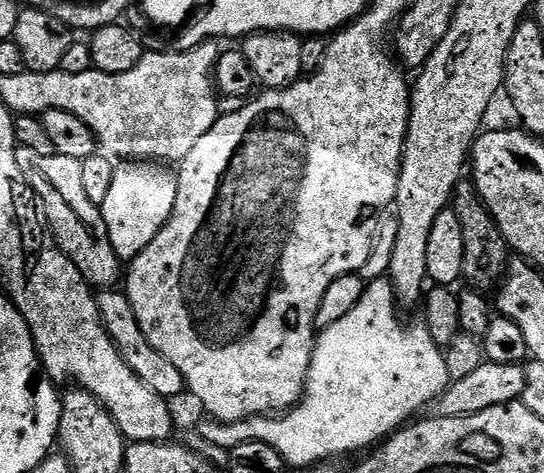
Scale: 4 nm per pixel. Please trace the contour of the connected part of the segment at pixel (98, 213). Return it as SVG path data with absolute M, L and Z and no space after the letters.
M17 146L18 169L22 169L24 180L34 189L42 204L42 214L47 230L55 239L60 251L82 273L85 283L93 289L112 289L122 279L122 261L110 245L110 233L106 229L104 212L86 197L82 186L82 165L74 157L62 157L55 154L45 157L30 149Z

